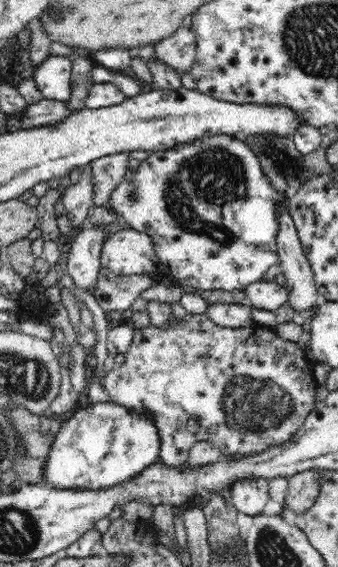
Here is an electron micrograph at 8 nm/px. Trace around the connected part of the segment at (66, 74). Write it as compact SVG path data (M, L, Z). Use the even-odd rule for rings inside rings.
M51 54L36 67L32 78L44 98L68 101L71 71L72 57Z

